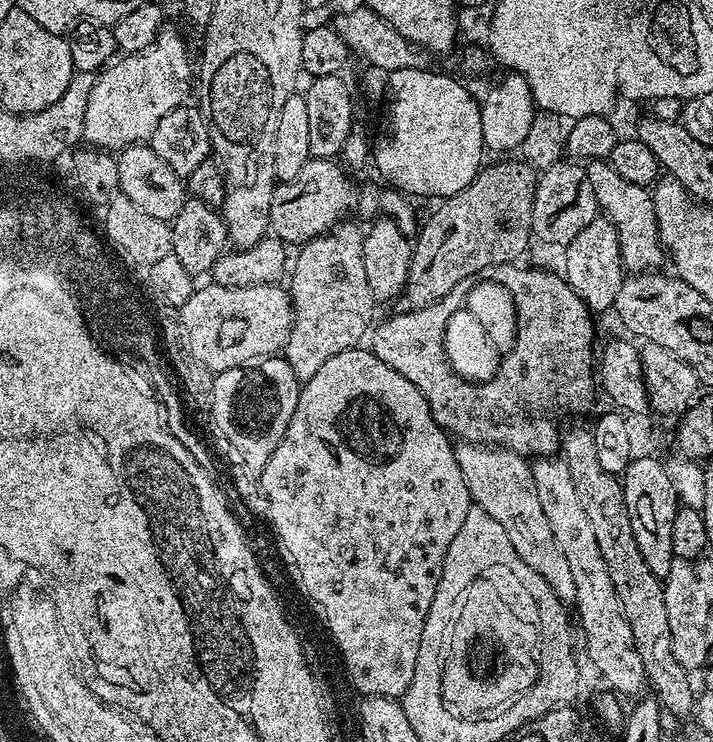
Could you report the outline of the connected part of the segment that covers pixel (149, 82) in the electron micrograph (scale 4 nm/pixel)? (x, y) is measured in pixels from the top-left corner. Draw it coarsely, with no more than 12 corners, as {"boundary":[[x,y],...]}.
{"boundary":[[179,34],[109,63],[86,102],[85,145],[151,141],[185,103]]}

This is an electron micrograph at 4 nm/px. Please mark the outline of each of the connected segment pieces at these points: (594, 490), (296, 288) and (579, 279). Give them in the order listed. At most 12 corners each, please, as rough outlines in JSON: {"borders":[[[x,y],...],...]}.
{"borders":[[[591,427],[562,459],[618,590],[644,675],[665,713],[693,711],[674,658],[661,577],[634,542],[623,483]],[[341,222],[290,264],[282,355],[301,382],[357,347],[378,302]],[[597,218],[563,245],[562,275],[588,311],[626,279],[618,232]]]}

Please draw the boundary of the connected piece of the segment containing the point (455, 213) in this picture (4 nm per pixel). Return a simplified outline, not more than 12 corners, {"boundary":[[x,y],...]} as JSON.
{"boundary":[[482,167],[413,243],[398,312],[521,259],[538,176]]}

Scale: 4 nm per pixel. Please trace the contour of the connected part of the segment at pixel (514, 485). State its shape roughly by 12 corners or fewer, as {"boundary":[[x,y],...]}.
{"boundary":[[460,442],[473,505],[563,604],[574,578],[550,530],[532,464]]}

